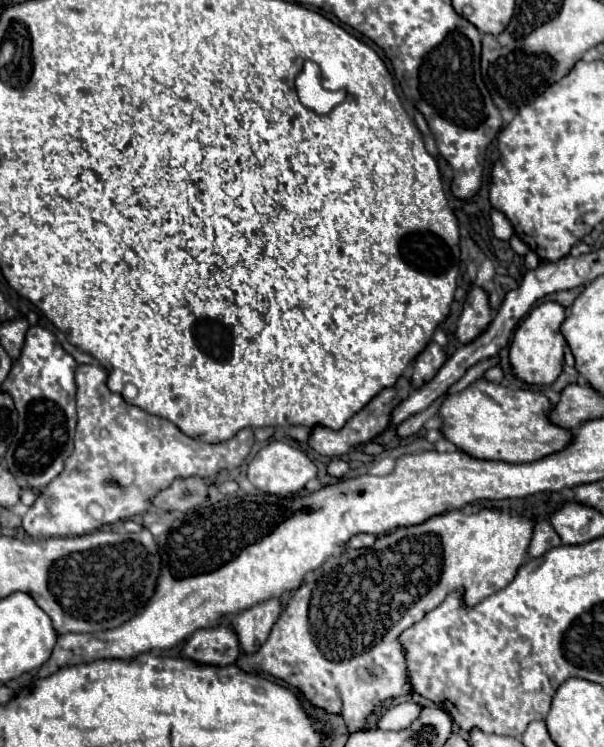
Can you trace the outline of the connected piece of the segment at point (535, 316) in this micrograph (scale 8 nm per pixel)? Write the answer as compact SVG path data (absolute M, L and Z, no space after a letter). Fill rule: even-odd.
M544 301L524 317L524 321L518 325L514 333L510 347L510 363L518 379L532 385L550 385L556 381L564 365L566 339L560 333L560 325L564 319L566 309L558 301Z

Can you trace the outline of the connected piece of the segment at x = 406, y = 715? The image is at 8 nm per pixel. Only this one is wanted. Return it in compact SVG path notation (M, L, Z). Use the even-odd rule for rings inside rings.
M408 699L408 701L402 701L402 703L396 703L394 707L390 707L390 709L382 715L378 727L380 727L380 729L402 731L402 729L410 727L410 723L420 717L420 711L422 711L422 707L420 707L418 703L414 703L414 701L410 701L410 699Z

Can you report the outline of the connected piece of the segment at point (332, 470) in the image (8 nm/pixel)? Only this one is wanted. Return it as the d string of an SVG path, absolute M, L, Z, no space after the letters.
M332 459L330 465L328 465L328 475L338 477L338 479L342 479L348 471L350 471L350 467L348 467L348 463L342 461L342 459Z

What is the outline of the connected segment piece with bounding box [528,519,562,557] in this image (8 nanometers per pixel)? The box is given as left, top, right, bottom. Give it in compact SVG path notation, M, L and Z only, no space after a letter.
M542 519L534 525L534 537L532 537L532 543L530 543L530 549L528 549L528 555L530 557L540 557L544 555L548 549L552 547L558 547L562 541L558 537L558 533L554 531L554 527Z

